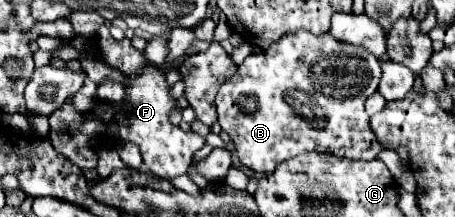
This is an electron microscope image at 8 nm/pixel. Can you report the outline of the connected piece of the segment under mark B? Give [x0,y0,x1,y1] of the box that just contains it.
[215,31,385,173]

